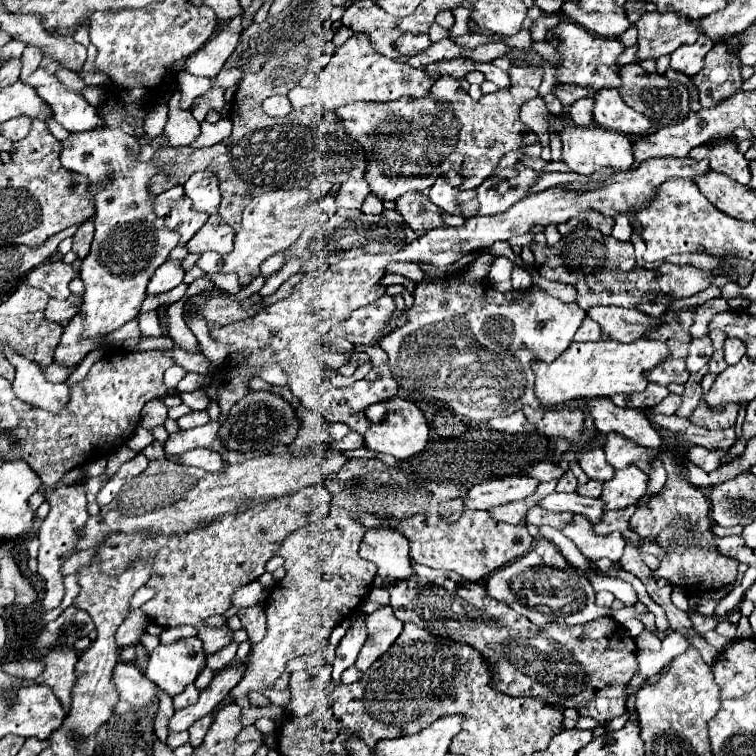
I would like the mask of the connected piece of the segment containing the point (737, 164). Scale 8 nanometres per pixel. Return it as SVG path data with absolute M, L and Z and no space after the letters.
M731 138L701 144L701 146L697 146L689 152L689 158L709 160L709 164L715 172L721 172L721 174L733 178L739 184L747 184L749 178L751 178L749 162L737 150L737 144Z

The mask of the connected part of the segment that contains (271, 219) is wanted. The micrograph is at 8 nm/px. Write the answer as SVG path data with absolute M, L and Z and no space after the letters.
M307 188L299 190L273 190L253 198L245 210L241 220L241 230L235 234L235 248L229 254L201 254L197 266L207 272L223 272L223 274L237 274L241 288L249 286L259 276L259 266L263 260L277 252L285 252L299 236L303 226L303 210L311 202L311 194Z

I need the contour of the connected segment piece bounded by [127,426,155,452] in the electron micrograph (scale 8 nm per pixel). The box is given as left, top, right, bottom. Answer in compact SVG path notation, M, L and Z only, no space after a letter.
M139 426L139 428L135 430L135 434L133 434L133 438L129 438L127 446L129 446L133 452L141 452L141 450L143 450L145 446L149 446L153 440L155 440L153 434L151 434L147 428Z

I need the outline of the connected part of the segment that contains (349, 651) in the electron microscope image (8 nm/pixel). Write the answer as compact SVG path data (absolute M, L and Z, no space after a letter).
M365 614L359 616L359 620L351 622L351 628L341 638L337 646L337 656L333 662L333 684L341 684L341 672L355 664L357 654L361 652L365 640L367 640L367 626L365 626Z

